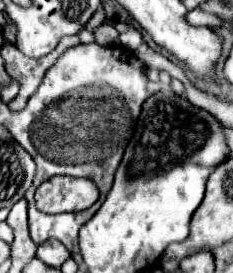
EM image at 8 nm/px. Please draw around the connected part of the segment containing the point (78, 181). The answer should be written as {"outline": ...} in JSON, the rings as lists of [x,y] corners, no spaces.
{"outline":[[[52,177],[36,189],[36,205],[44,213],[82,211],[98,199],[98,187],[86,178]]]}

